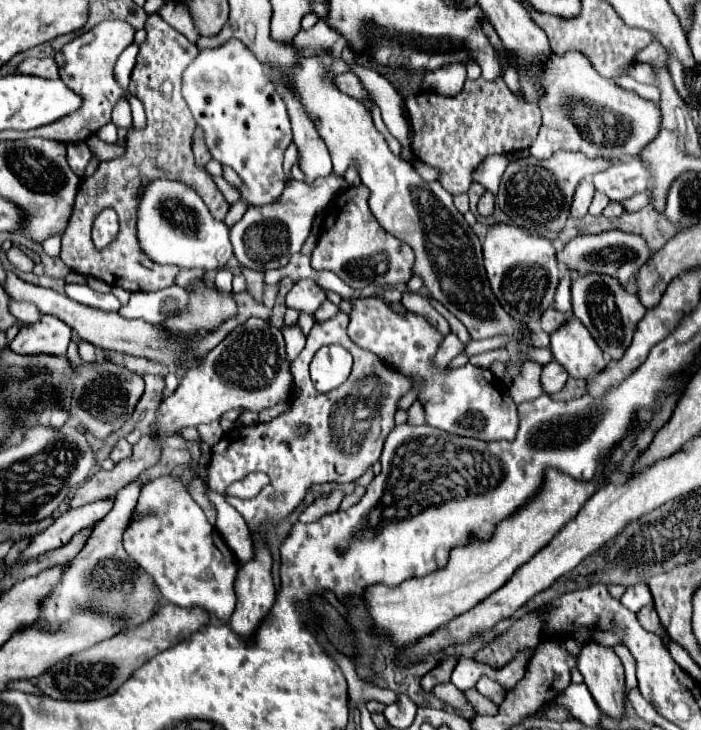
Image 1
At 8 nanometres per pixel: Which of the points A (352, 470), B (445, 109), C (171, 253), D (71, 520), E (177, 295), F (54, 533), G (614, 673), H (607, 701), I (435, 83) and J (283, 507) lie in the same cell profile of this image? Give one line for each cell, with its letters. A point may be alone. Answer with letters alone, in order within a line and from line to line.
A J
B
C
D F
E
G H
I

